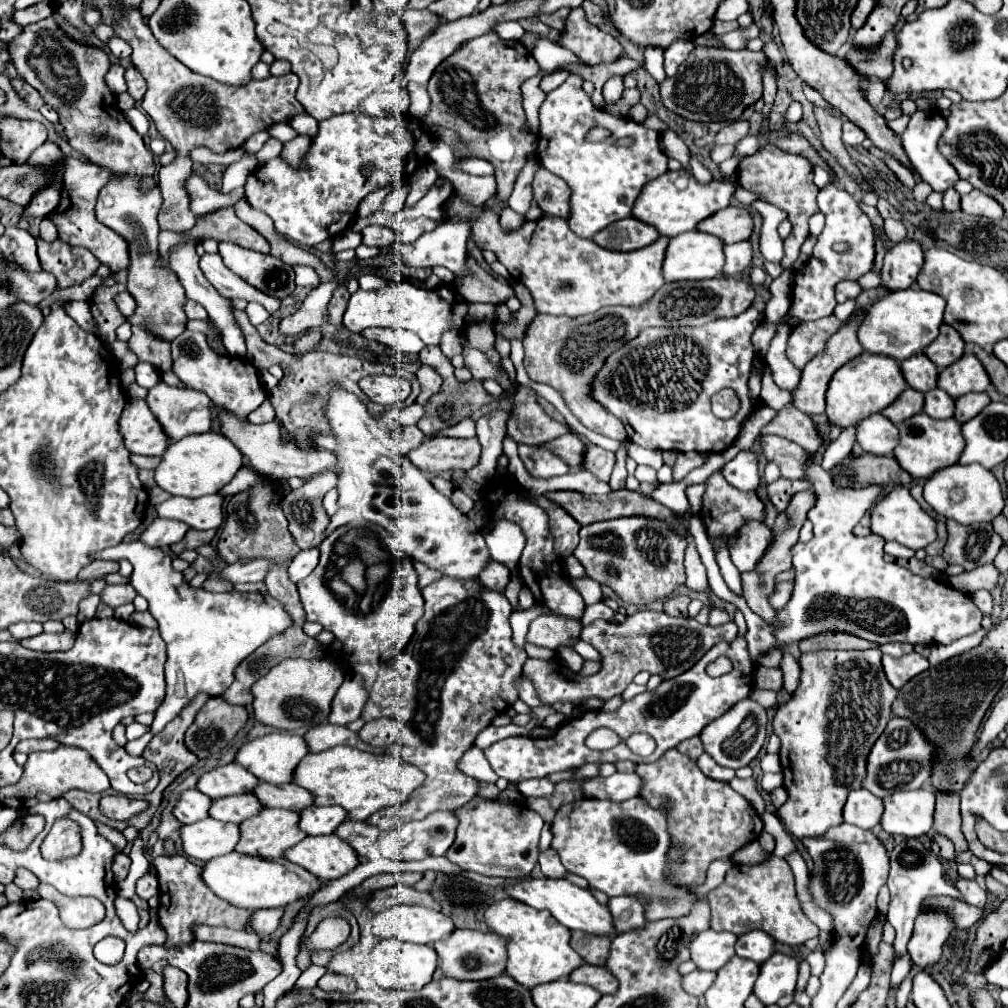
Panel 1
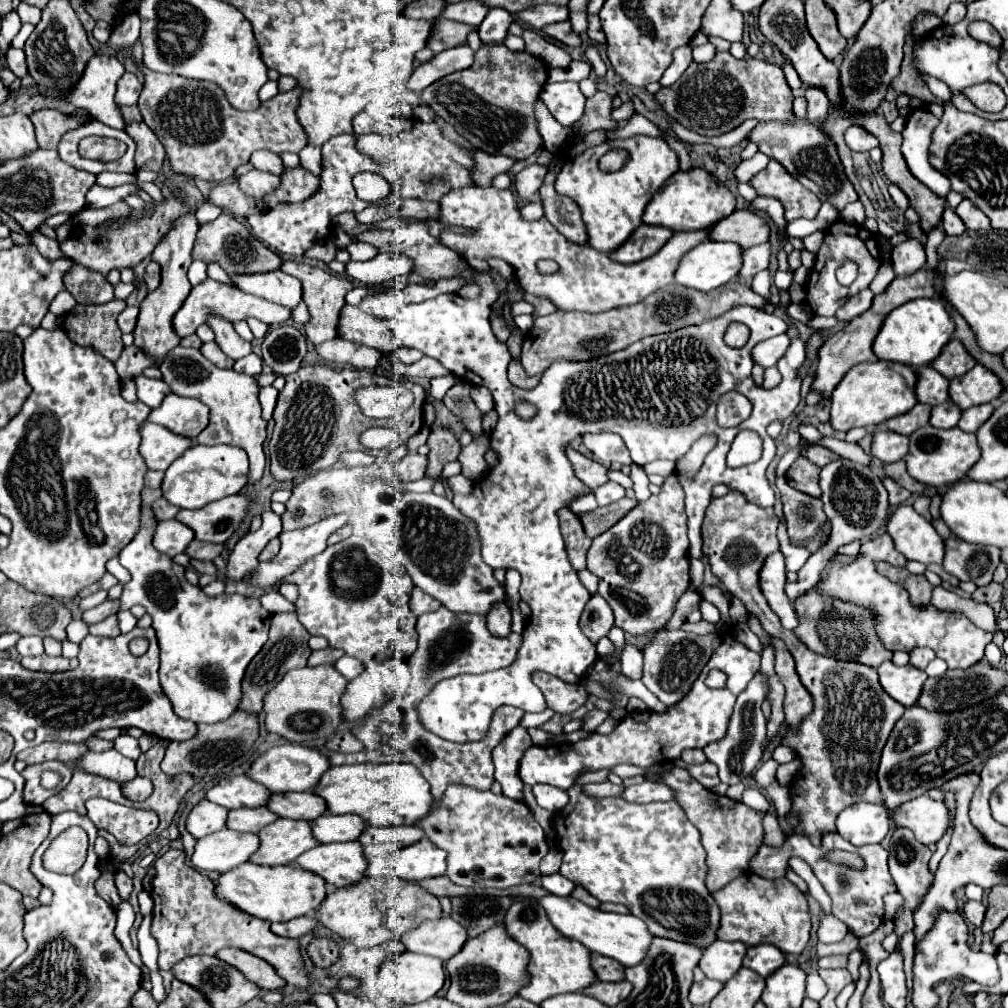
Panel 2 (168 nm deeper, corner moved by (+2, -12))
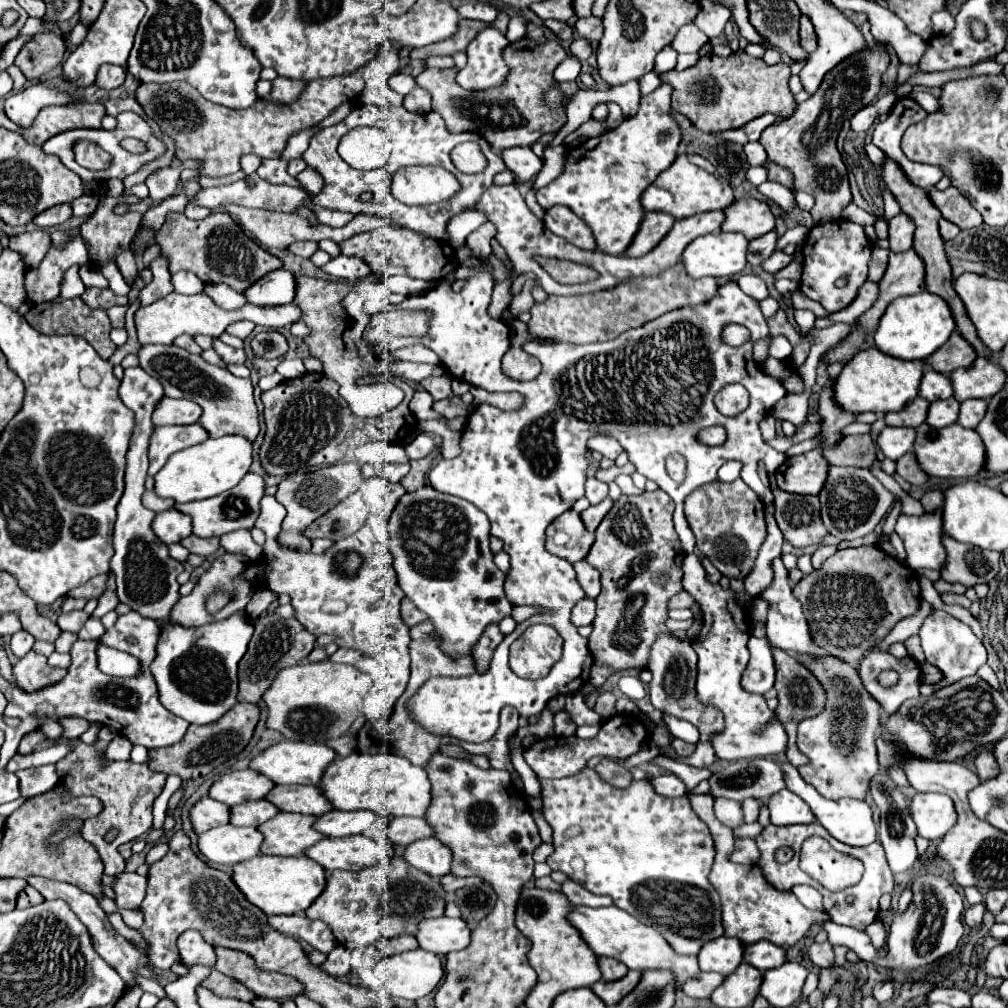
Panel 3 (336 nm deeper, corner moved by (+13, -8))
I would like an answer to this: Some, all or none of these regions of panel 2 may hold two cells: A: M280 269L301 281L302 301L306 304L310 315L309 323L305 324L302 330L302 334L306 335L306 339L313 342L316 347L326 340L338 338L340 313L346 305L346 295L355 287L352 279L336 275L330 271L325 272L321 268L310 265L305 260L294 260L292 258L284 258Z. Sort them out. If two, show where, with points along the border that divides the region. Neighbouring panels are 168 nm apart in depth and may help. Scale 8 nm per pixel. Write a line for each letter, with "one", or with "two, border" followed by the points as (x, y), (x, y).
A: one

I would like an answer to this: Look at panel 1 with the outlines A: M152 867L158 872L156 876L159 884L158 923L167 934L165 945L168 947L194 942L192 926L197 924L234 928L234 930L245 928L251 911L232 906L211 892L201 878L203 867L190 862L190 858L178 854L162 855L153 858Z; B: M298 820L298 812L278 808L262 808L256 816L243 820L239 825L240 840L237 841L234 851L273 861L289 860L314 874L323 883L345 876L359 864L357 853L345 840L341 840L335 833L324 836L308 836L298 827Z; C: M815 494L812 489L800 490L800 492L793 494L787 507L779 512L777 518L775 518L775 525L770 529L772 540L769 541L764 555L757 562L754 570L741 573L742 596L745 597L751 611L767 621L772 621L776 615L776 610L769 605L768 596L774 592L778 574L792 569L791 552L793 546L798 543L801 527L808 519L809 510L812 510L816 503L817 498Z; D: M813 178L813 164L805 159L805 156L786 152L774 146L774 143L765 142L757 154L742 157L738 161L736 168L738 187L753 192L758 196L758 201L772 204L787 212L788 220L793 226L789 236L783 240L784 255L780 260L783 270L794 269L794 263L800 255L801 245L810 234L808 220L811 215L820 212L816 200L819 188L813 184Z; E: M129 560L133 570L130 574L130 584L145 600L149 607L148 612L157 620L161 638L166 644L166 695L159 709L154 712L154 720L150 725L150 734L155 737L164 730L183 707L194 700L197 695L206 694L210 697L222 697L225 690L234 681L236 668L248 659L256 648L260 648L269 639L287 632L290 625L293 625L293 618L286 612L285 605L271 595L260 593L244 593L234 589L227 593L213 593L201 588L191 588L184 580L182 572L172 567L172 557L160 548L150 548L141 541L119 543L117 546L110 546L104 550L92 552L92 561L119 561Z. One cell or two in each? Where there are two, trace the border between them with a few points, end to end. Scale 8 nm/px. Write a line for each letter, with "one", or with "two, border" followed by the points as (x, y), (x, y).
A: one
B: two, border (307, 836), (289, 847), (283, 853), (283, 858)
C: one
D: one
E: one

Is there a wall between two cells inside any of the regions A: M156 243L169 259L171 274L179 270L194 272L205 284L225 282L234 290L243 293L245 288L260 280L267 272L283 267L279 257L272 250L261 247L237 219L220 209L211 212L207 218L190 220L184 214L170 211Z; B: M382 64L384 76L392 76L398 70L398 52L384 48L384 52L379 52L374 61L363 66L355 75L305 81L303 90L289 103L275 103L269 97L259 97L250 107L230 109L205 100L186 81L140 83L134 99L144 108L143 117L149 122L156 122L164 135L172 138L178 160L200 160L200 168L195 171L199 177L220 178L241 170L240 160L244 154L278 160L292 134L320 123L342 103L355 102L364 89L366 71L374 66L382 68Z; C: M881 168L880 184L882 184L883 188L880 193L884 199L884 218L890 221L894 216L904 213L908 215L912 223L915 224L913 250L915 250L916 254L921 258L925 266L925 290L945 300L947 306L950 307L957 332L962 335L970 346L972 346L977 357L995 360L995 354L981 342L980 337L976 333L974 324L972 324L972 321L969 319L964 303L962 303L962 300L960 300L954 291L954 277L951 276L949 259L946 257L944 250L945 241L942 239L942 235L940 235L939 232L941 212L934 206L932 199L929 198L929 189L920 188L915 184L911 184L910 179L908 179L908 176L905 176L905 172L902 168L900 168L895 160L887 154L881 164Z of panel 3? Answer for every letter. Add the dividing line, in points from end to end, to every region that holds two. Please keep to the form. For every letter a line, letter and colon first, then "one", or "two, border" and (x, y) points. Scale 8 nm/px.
A: one
B: one
C: two, border (883, 188), (886, 188), (892, 194), (901, 212)

